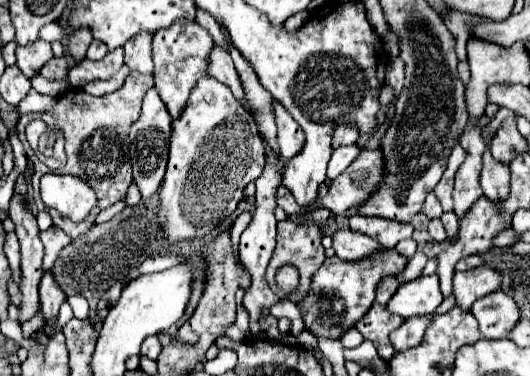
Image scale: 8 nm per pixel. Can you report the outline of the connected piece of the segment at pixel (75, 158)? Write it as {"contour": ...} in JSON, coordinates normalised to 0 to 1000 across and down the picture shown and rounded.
{"contour":[[[247,191],[236,213],[236,223],[198,255],[172,255],[157,234],[134,234],[123,239],[100,277],[92,298],[77,303],[55,303],[58,314],[77,314],[89,335],[115,346],[123,367],[123,404],[126,404],[126,441],[115,452],[119,463],[142,463],[168,484],[168,495],[183,516],[183,548],[157,590],[138,590],[130,580],[119,580],[104,559],[96,559],[100,596],[111,601],[123,622],[134,633],[145,633],[160,622],[168,606],[175,606],[179,574],[194,559],[213,548],[217,537],[232,532],[243,489],[247,489],[247,431],[243,431],[243,340],[266,303],[266,266],[270,250],[292,223],[289,197],[266,197]]]}

